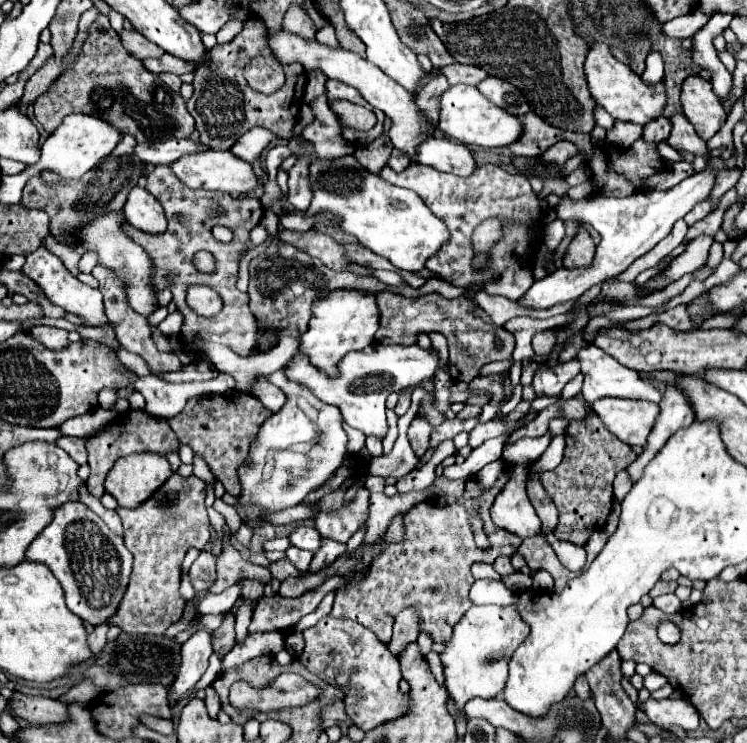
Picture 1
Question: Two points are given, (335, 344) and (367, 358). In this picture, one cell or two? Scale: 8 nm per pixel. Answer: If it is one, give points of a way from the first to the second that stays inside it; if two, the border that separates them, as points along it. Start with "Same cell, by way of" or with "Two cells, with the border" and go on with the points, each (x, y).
Two cells, with the border (299, 350), (306, 354), (307, 358), (310, 358), (314, 367), (325, 371), (331, 376), (336, 376), (337, 364), (346, 353), (365, 349), (375, 342)

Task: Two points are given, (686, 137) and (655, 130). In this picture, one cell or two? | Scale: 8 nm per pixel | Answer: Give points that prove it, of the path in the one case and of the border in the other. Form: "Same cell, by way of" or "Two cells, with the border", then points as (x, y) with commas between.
Two cells, with the border (666, 142), (668, 140), (668, 137), (671, 135), (673, 129), (671, 118)

